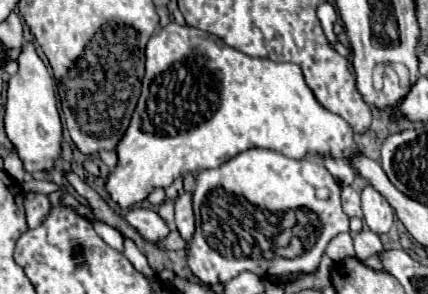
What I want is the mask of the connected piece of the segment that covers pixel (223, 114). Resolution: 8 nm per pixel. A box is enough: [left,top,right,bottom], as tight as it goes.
[104,22,356,210]

